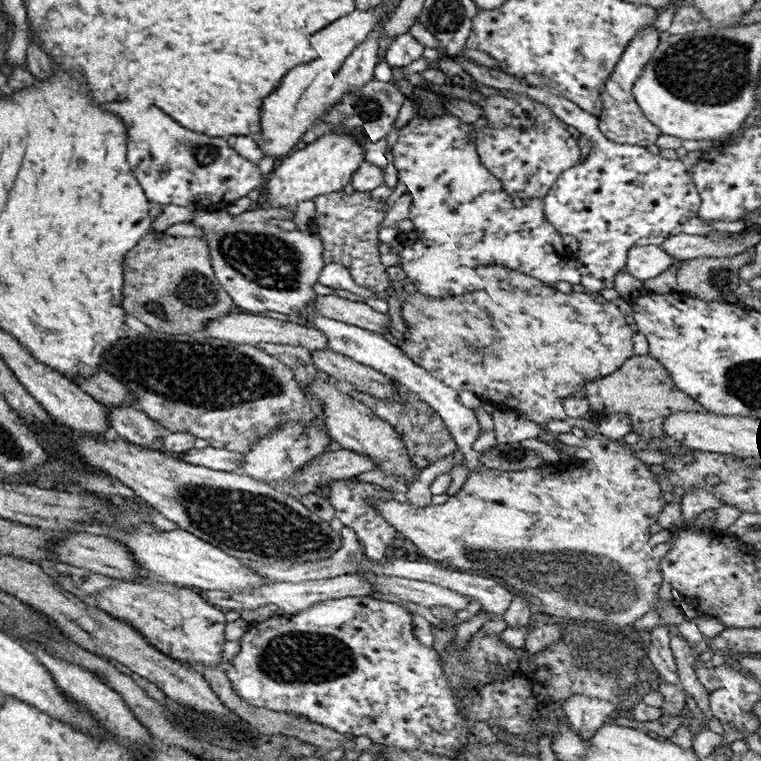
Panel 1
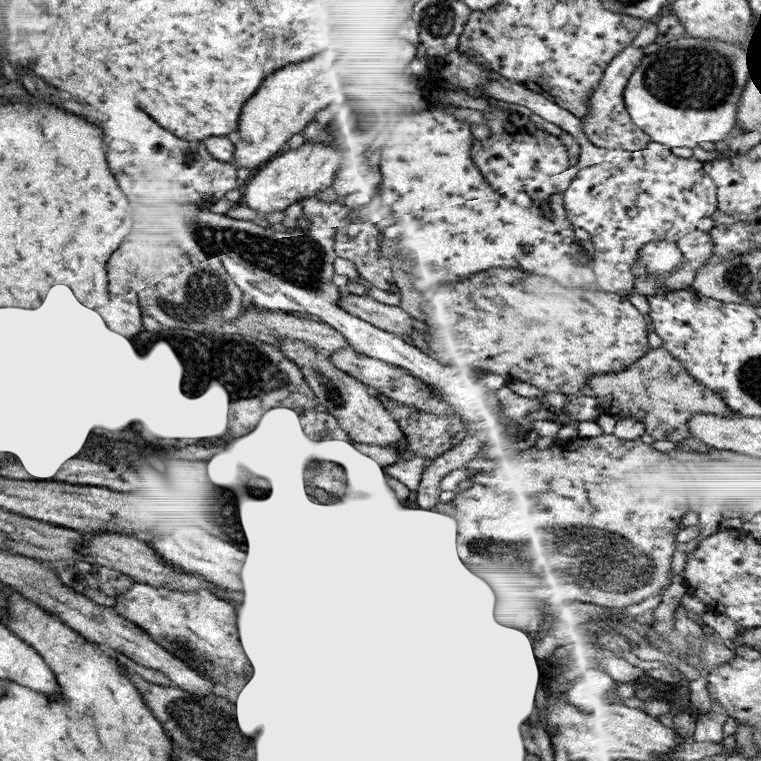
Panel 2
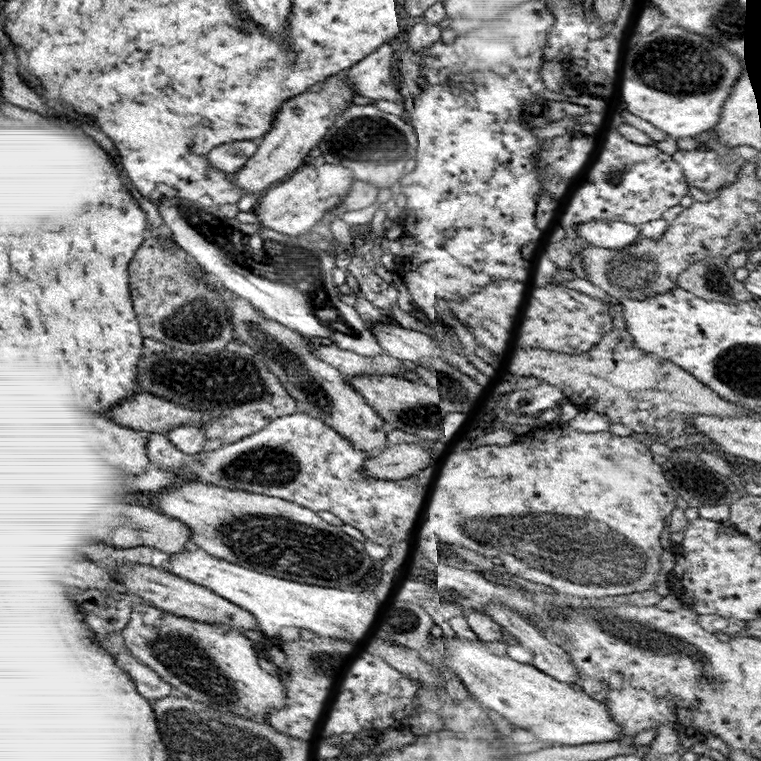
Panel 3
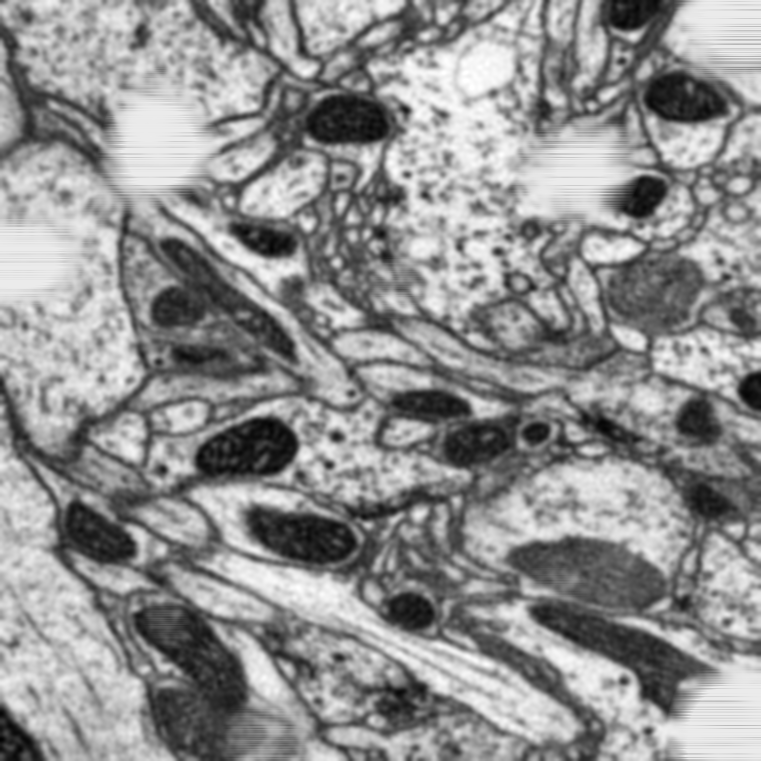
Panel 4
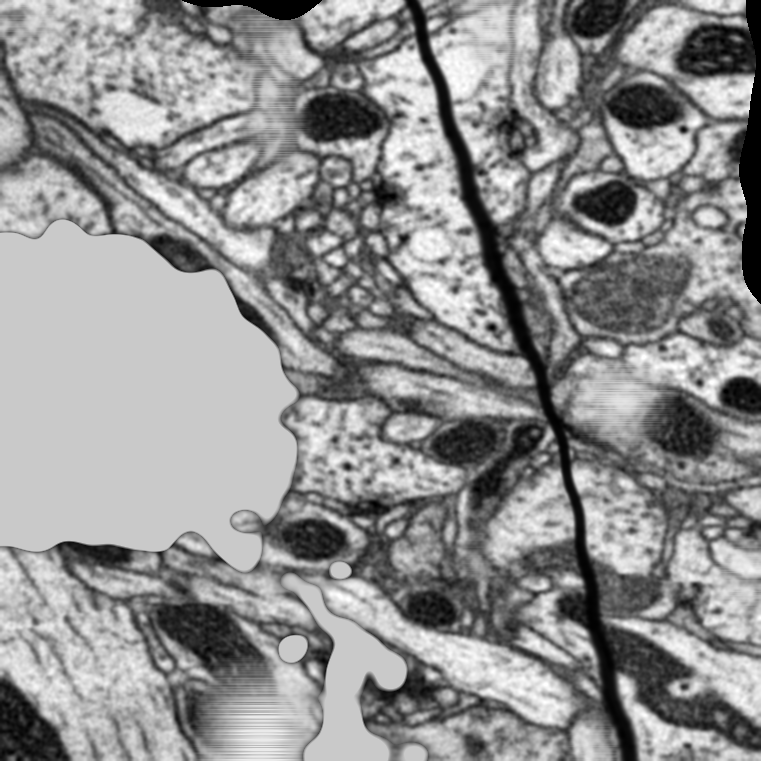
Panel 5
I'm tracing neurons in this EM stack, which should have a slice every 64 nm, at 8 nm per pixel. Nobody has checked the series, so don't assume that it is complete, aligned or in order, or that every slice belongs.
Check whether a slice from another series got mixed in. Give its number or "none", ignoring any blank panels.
none

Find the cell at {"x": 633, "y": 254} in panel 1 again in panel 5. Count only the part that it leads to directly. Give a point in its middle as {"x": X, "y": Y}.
{"x": 562, "y": 244}

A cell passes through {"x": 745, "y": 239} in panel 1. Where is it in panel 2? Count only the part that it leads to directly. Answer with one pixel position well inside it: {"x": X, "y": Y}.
{"x": 694, "y": 247}

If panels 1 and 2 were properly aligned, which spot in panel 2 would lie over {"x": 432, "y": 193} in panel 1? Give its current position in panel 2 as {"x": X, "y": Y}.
{"x": 422, "y": 198}

